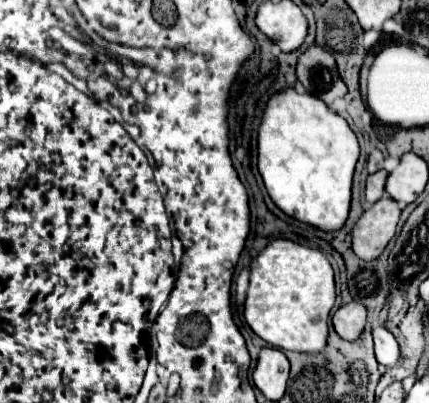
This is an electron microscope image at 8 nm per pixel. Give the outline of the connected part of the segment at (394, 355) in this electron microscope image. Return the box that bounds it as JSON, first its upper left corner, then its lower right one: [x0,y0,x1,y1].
[372,328,400,368]

